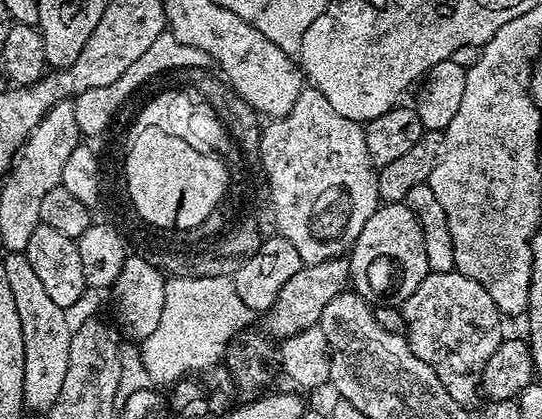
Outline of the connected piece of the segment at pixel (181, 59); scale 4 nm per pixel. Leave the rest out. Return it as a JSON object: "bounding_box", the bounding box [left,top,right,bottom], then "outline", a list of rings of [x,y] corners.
{"bounding_box":[74,32,209,135],"outline":[[[165,32],[161,36],[157,36],[157,40],[153,40],[153,44],[149,44],[149,48],[145,53],[138,60],[133,60],[133,64],[129,64],[129,68],[125,68],[125,72],[121,72],[121,76],[117,76],[117,80],[113,80],[113,84],[105,84],[105,88],[89,88],[85,92],[74,95],[75,115],[77,116],[77,124],[79,125],[80,131],[84,135],[102,135],[108,115],[117,107],[123,108],[126,98],[138,86],[145,85],[150,78],[155,78],[158,74],[165,73],[166,70],[178,72],[185,66],[206,67],[208,62],[209,59],[204,50],[193,48],[189,44],[177,40],[175,34]]]}

